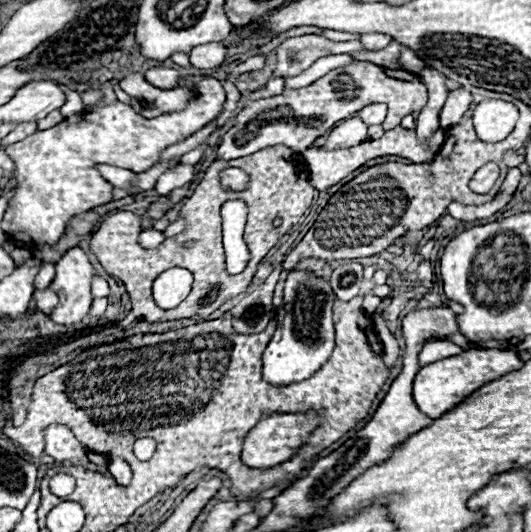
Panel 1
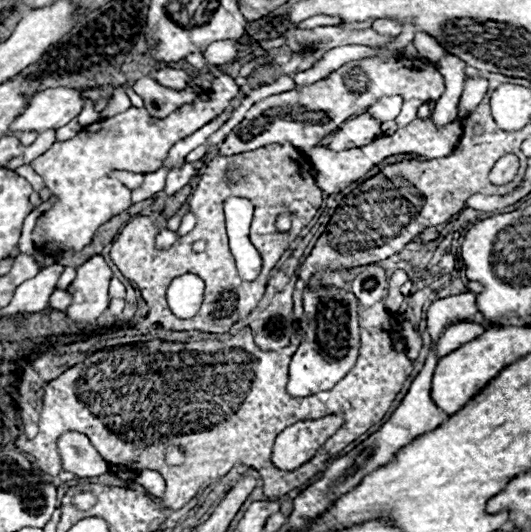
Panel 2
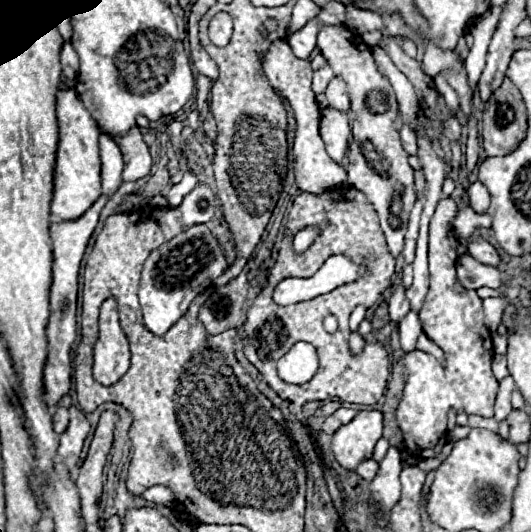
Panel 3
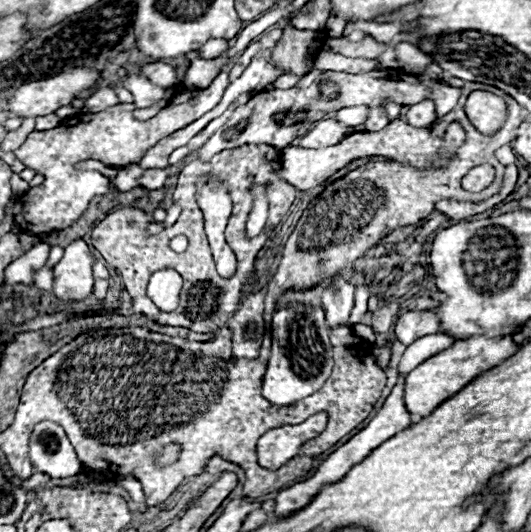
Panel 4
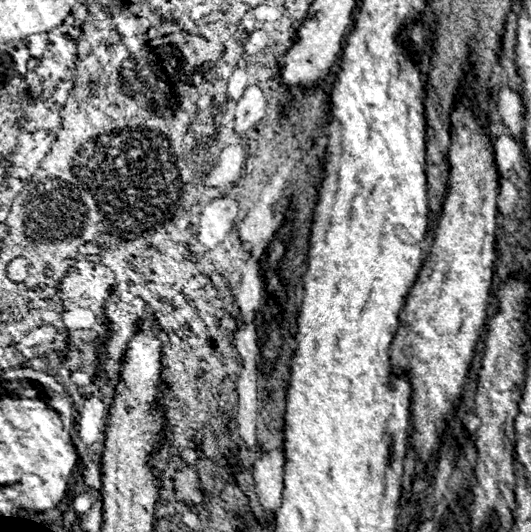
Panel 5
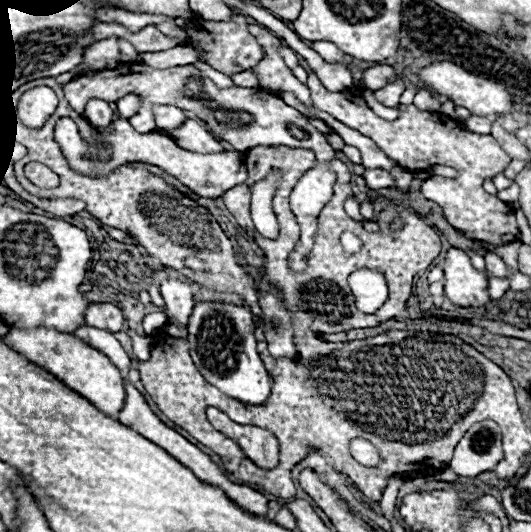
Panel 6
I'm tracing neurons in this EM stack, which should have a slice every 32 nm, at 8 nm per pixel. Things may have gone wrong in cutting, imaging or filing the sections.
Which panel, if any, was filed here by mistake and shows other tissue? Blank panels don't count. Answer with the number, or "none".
5

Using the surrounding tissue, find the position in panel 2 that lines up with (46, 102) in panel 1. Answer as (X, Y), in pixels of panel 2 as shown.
(62, 111)

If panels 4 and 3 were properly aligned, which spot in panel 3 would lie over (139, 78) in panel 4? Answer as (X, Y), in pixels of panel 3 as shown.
(492, 272)

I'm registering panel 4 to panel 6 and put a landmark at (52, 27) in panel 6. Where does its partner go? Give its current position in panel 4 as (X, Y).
(470, 31)

